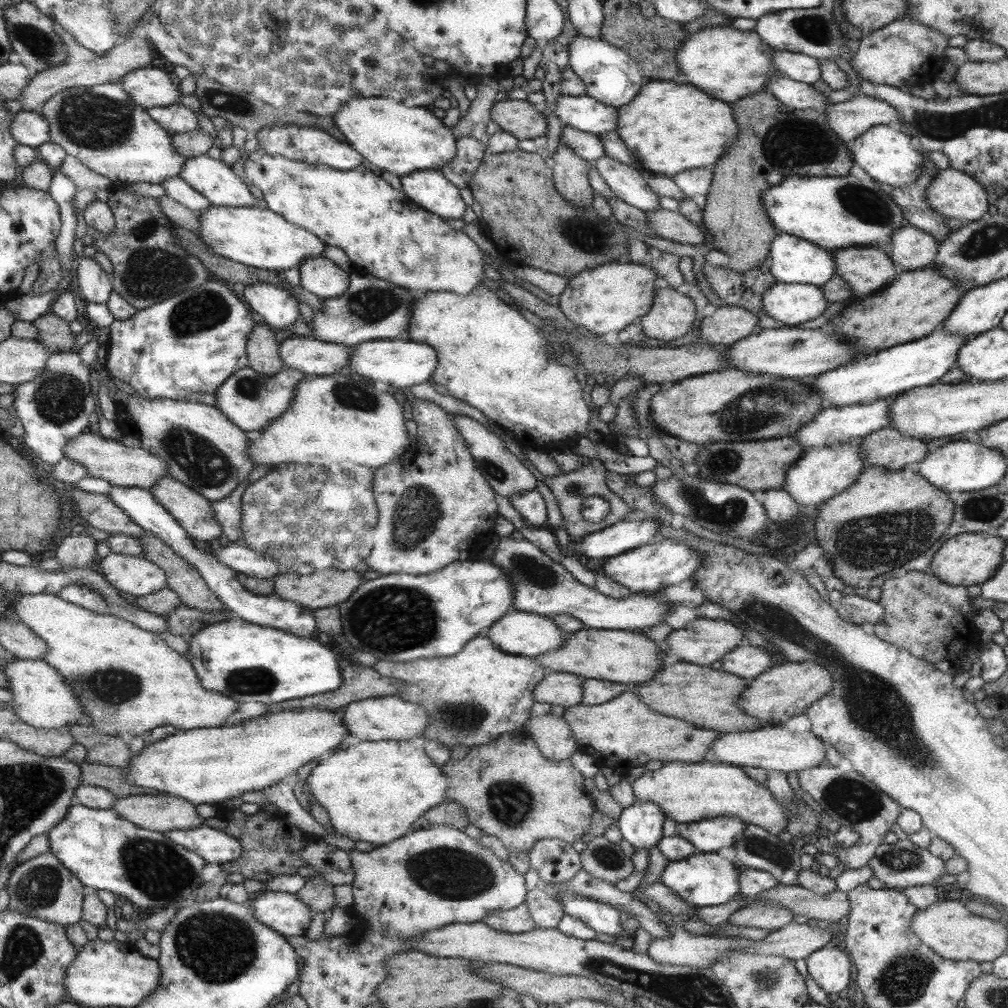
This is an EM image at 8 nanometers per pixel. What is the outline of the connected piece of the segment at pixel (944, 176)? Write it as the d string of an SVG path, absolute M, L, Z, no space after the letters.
M947 167L941 169L934 176L926 189L925 201L927 205L947 218L965 218L967 222L973 222L983 218L987 214L989 202L987 202L987 192L981 187L979 181L973 179L969 173L961 172L959 169Z

